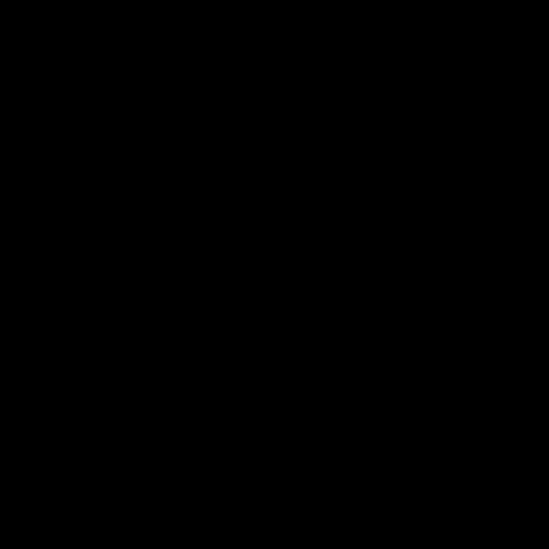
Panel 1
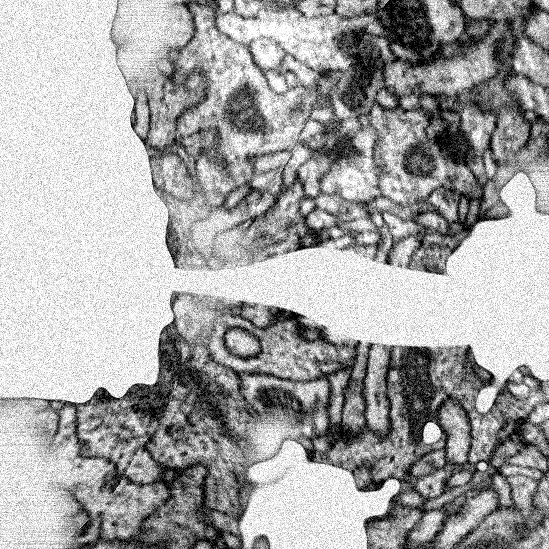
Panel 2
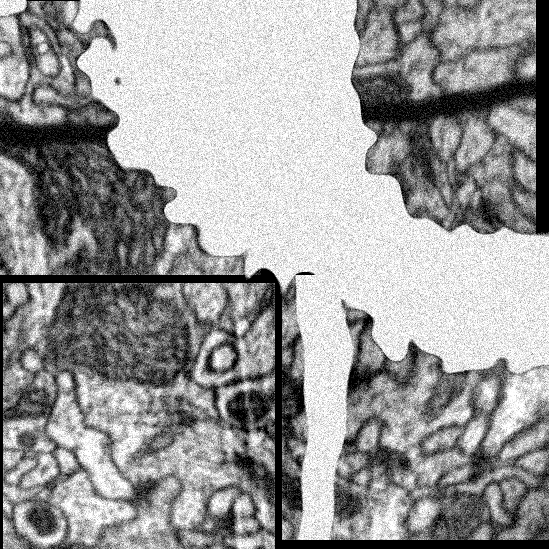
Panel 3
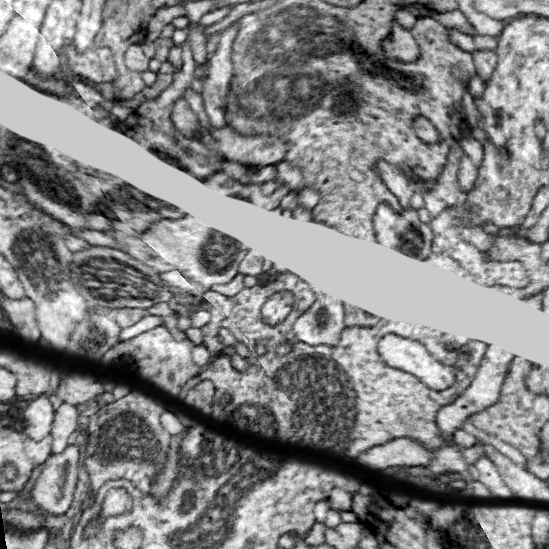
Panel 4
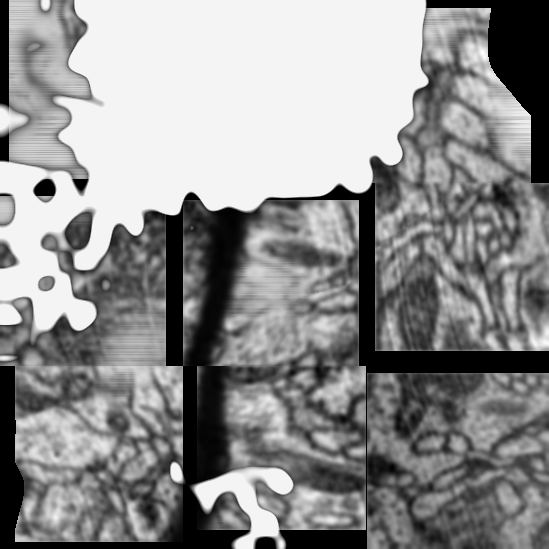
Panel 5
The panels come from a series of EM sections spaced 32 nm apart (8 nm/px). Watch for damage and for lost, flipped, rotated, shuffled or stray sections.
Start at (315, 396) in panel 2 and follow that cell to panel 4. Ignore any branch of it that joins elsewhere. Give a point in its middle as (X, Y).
(404, 240)

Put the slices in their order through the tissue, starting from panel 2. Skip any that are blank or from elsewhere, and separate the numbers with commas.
2, 3, 5, 4

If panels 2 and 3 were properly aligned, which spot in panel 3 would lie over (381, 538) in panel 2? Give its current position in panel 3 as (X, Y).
(378, 512)

